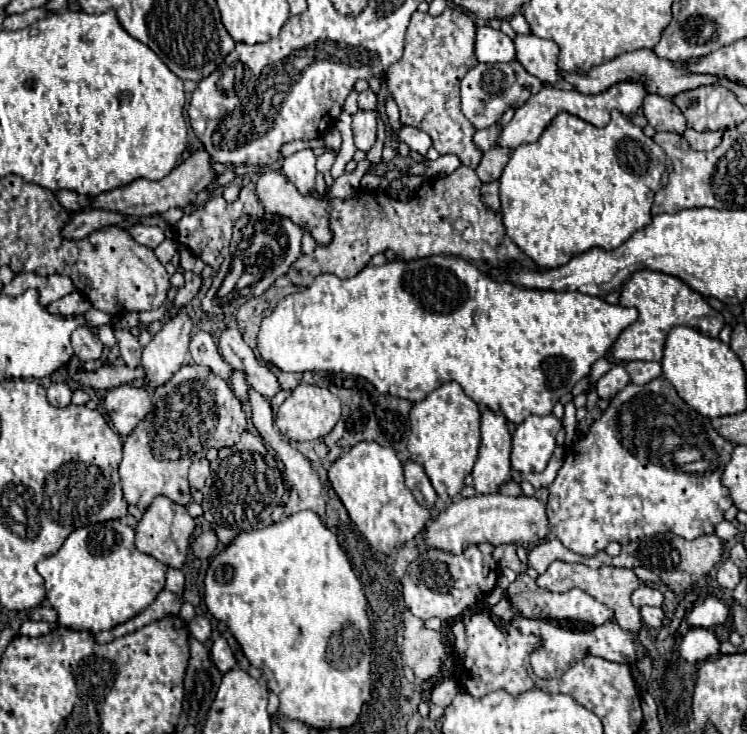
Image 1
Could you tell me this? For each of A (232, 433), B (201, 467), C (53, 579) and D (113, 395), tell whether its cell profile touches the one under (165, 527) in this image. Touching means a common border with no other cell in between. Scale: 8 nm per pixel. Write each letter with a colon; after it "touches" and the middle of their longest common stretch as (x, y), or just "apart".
A: touches (168, 499)
B: apart
C: touches (147, 553)
D: apart

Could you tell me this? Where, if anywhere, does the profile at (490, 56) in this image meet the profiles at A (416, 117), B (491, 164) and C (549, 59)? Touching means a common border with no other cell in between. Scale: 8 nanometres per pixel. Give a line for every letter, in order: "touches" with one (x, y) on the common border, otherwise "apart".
A: touches (474, 45)
B: apart
C: touches (515, 49)

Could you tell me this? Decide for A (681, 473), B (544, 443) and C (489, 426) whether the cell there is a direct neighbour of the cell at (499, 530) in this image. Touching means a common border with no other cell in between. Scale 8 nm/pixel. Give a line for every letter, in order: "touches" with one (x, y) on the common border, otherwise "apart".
A: touches (547, 520)
B: apart
C: touches (488, 493)

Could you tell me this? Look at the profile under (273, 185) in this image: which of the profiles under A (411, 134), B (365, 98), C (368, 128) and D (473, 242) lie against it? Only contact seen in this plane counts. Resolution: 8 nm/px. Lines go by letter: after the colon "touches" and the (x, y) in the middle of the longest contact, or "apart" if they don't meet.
A: apart
B: apart
C: apart
D: touches (328, 224)

